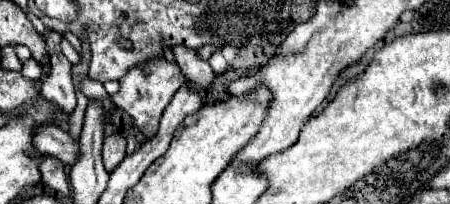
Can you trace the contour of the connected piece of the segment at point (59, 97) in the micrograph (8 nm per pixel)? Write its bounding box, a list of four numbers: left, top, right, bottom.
[40,28,76,114]

